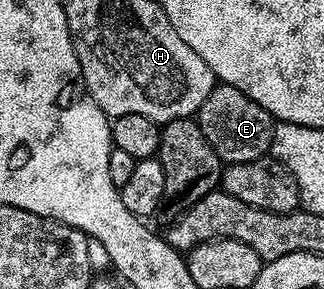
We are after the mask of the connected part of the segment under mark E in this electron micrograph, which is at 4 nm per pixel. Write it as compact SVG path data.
M218 83L199 107L197 123L214 152L225 164L257 161L270 153L275 130L274 117L236 87Z

